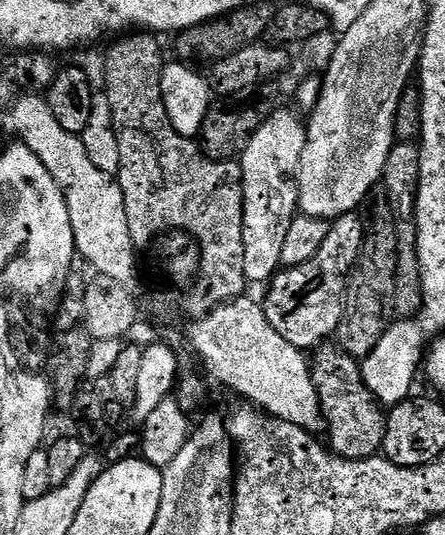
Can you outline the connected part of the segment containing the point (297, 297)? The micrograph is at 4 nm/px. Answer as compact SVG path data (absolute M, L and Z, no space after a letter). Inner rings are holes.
M353 211L336 216L331 221L329 238L325 238L321 250L317 250L309 262L296 268L283 268L269 281L263 309L273 330L277 330L285 342L293 342L293 346L304 350L315 350L326 341L323 340L326 336L334 337L338 333L339 323L343 321L347 281L360 263L359 252L363 248L365 220L359 215Z

